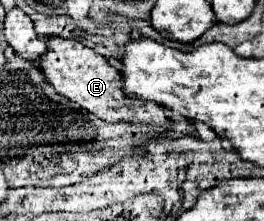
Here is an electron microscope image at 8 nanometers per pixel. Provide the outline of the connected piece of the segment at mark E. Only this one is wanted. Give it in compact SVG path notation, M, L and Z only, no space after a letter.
M49 41L47 53L39 59L41 71L45 73L47 81L55 87L57 93L65 95L69 101L81 105L85 111L93 113L95 117L109 121L109 123L149 123L159 125L163 129L171 129L171 119L165 115L165 109L159 103L143 101L143 99L129 99L123 93L123 81L119 71L99 53L85 47L83 43L71 41Z

